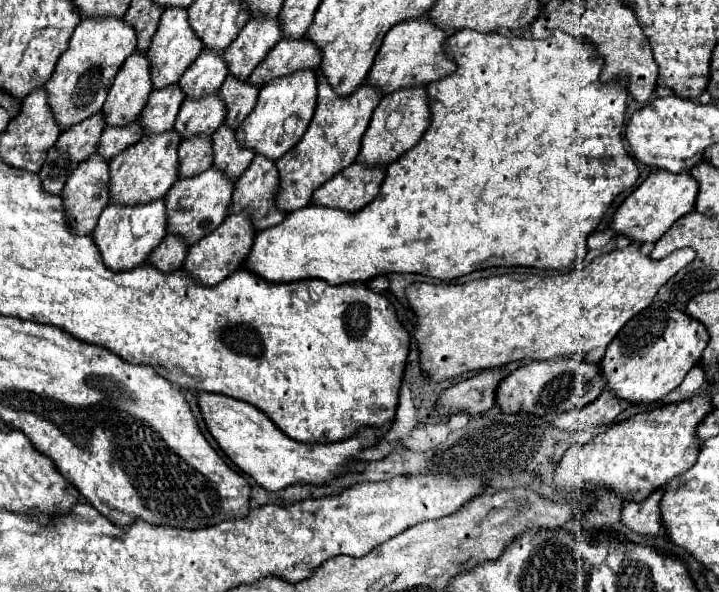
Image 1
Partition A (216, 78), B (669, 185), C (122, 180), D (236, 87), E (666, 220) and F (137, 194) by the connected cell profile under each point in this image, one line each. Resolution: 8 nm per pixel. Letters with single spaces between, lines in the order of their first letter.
A
B E
C F
D

